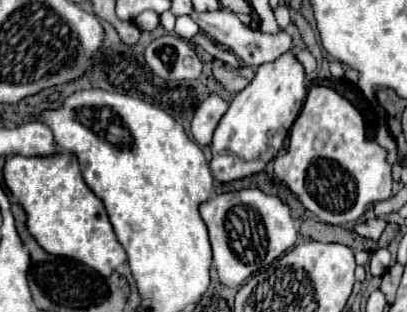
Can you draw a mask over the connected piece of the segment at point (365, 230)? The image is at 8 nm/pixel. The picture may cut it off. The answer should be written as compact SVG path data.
M371 218L371 220L365 220L363 224L355 224L353 230L363 236L363 238L371 238L371 240L379 240L381 232L385 230L385 220L381 218Z

